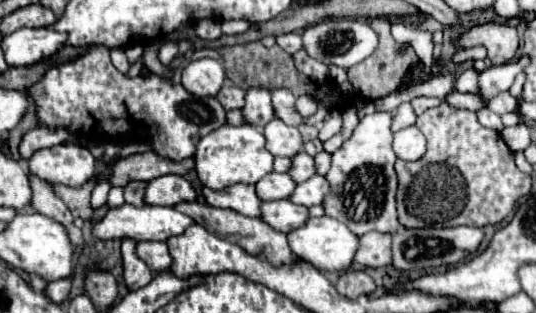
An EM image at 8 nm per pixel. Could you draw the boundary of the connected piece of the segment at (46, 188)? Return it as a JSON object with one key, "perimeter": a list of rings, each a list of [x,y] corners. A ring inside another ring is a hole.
{"perimeter":[[[29,173],[29,185],[31,185],[31,211],[53,217],[55,221],[61,221],[69,229],[69,237],[73,237],[73,243],[83,243],[81,229],[73,225],[73,215],[69,213],[67,205],[55,195],[53,185],[49,181],[39,179],[37,175]]]}

